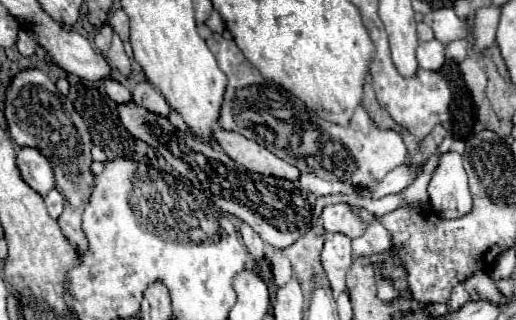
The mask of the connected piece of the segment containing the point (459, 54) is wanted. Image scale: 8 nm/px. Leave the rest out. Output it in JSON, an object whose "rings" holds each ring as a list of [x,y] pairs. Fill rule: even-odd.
{"rings":[[[458,39],[458,41],[452,41],[450,45],[446,45],[446,57],[450,61],[464,61],[468,55],[468,41],[466,39]]]}

